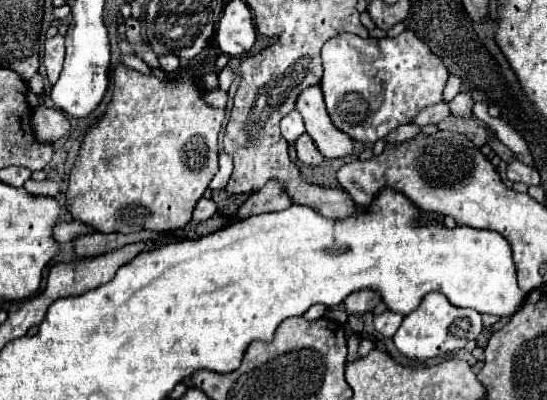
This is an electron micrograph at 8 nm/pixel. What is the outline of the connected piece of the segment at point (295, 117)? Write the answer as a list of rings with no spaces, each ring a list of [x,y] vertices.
[[[292,110],[290,114],[286,114],[286,116],[282,118],[280,130],[282,130],[282,136],[286,138],[288,144],[292,144],[300,134],[306,132],[306,130],[304,130],[304,122],[302,122],[302,116],[300,116],[296,110]]]

